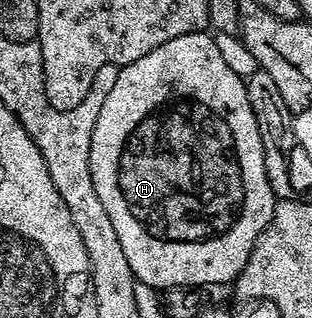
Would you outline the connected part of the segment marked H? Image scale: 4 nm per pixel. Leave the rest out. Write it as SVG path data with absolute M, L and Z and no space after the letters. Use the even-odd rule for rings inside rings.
M204 32L177 36L177 40L161 44L161 48L153 48L149 56L141 56L141 60L133 60L133 64L120 66L109 97L105 99L105 104L101 104L97 124L93 124L93 140L89 148L93 188L97 188L97 197L100 198L113 229L117 231L117 240L121 240L121 249L125 252L125 260L129 260L129 268L138 281L151 285L158 292L171 290L174 286L208 288L207 286L219 286L222 282L234 283L253 252L253 244L257 244L261 232L265 232L269 220L273 220L277 205L273 188L269 188L269 176L265 176L261 132L257 128L257 116L253 116L253 104L249 104L244 75L239 75L227 63L222 48L209 35L211 34Z

